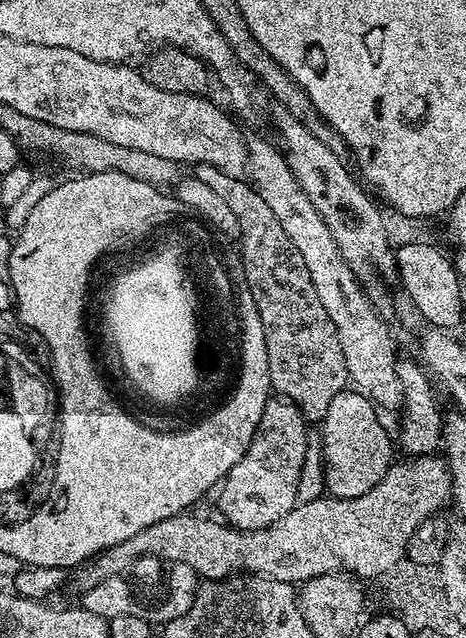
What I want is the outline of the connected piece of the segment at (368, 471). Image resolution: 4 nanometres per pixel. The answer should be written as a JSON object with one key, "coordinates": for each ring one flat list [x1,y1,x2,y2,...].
{"coordinates":[[347,388,333,397,327,415,320,421,326,488,333,497,364,496,364,492,368,492,368,488,376,488,376,484,380,484,382,477,390,470,392,438,386,435,377,413,379,411,369,398,353,388]]}

